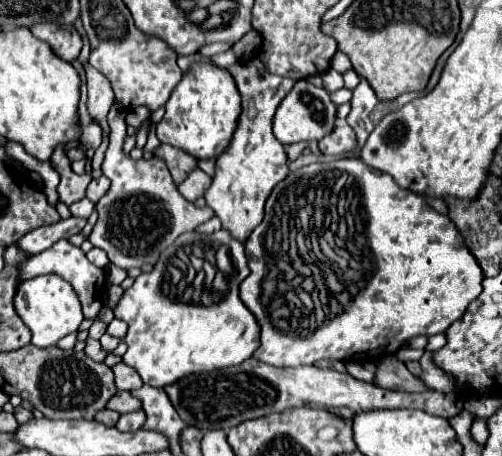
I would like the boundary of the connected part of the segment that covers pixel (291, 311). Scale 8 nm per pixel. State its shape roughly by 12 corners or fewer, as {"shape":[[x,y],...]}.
{"shape":[[359,157],[289,173],[239,297],[275,367],[437,335],[483,271]]}

